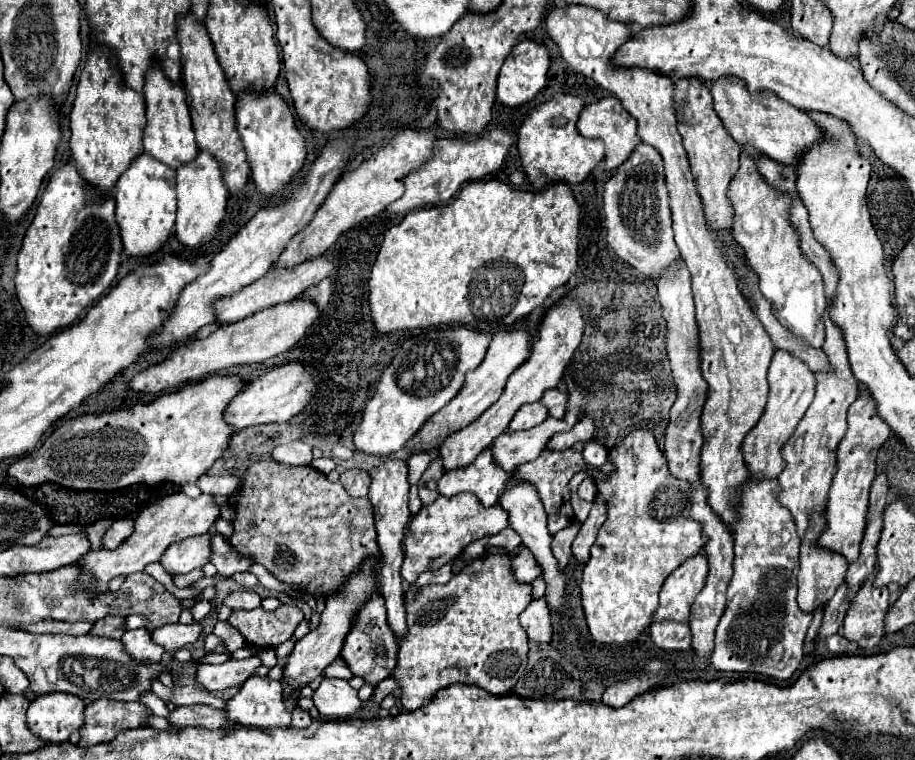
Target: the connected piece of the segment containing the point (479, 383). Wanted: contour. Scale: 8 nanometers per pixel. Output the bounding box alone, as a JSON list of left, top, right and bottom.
[405,329,531,453]

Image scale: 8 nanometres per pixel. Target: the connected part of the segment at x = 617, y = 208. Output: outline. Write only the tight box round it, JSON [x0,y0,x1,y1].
[603,143,679,279]

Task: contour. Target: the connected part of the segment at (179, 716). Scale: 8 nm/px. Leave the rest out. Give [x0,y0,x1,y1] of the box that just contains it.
[167,705,231,729]

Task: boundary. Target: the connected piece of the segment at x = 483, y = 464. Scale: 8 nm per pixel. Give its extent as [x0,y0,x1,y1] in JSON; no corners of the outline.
[437,449,511,507]

